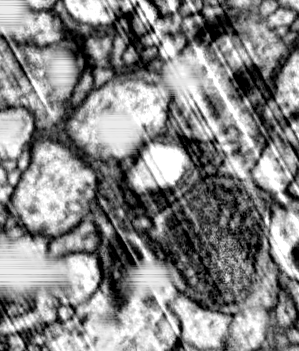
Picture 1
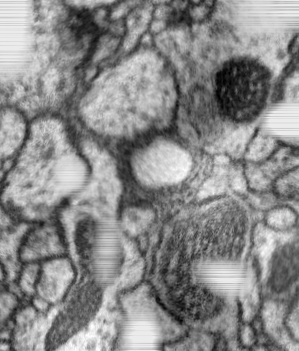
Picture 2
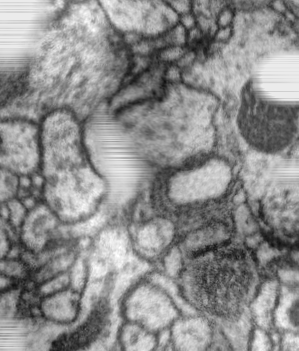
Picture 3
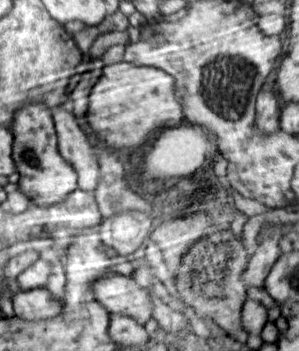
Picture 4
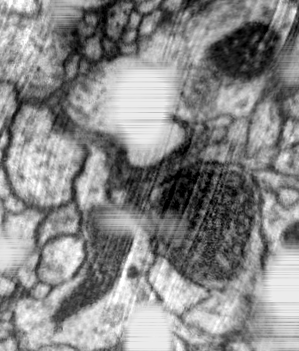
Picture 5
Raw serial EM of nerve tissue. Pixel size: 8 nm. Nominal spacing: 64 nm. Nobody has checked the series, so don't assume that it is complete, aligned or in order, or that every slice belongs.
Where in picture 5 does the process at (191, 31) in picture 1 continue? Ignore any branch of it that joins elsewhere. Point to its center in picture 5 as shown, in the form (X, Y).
(171, 4)

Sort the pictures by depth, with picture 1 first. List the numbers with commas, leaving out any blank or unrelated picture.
1, 5, 2, 3, 4

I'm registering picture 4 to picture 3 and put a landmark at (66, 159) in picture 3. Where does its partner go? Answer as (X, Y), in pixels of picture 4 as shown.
(39, 158)

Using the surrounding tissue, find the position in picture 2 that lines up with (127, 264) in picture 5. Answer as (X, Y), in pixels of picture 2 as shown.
(111, 291)

